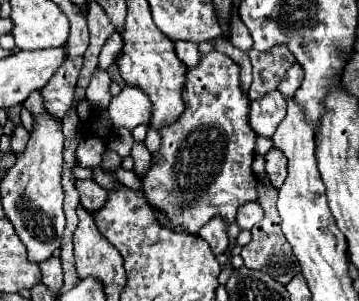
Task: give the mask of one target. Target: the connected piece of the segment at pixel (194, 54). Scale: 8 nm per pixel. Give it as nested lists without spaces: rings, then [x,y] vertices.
[[[177,40],[175,42],[175,54],[177,58],[185,64],[185,66],[195,66],[199,62],[199,50],[197,50],[197,44],[189,44],[187,40]]]

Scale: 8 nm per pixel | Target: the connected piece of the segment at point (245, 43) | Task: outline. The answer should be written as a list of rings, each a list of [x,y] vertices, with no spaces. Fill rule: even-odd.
[[[233,6],[233,10],[231,10],[231,18],[229,18],[229,34],[227,34],[227,40],[229,40],[235,48],[241,48],[241,50],[245,50],[245,52],[251,50],[251,46],[253,46],[251,34],[247,32],[247,26],[241,22],[235,6]]]

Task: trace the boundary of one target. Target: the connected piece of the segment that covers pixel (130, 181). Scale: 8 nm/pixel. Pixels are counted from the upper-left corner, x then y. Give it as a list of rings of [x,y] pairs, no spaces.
[[[119,168],[119,170],[117,170],[117,178],[119,178],[125,186],[129,186],[129,188],[133,188],[133,190],[141,190],[141,184],[137,182],[139,178],[135,176],[135,172],[133,172],[133,170]]]

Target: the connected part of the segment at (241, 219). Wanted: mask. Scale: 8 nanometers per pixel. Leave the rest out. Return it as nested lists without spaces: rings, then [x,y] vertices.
[[[249,202],[249,204],[241,206],[237,212],[237,224],[241,230],[243,228],[251,230],[261,218],[263,218],[263,208],[257,202]]]

